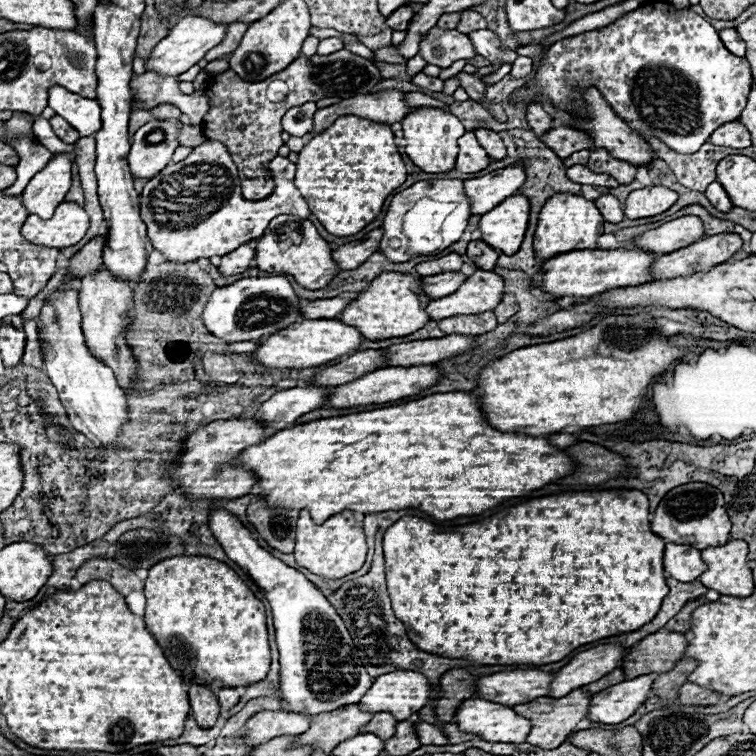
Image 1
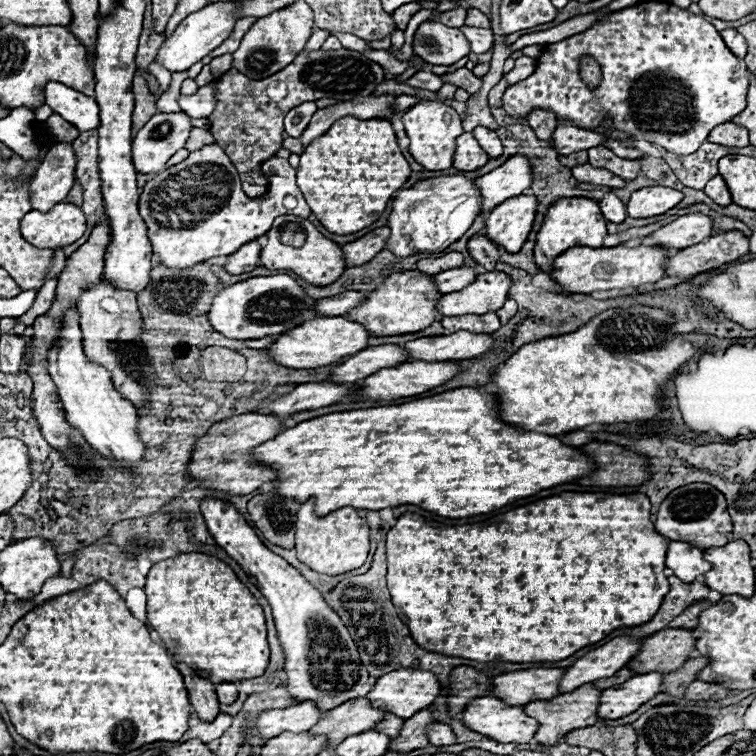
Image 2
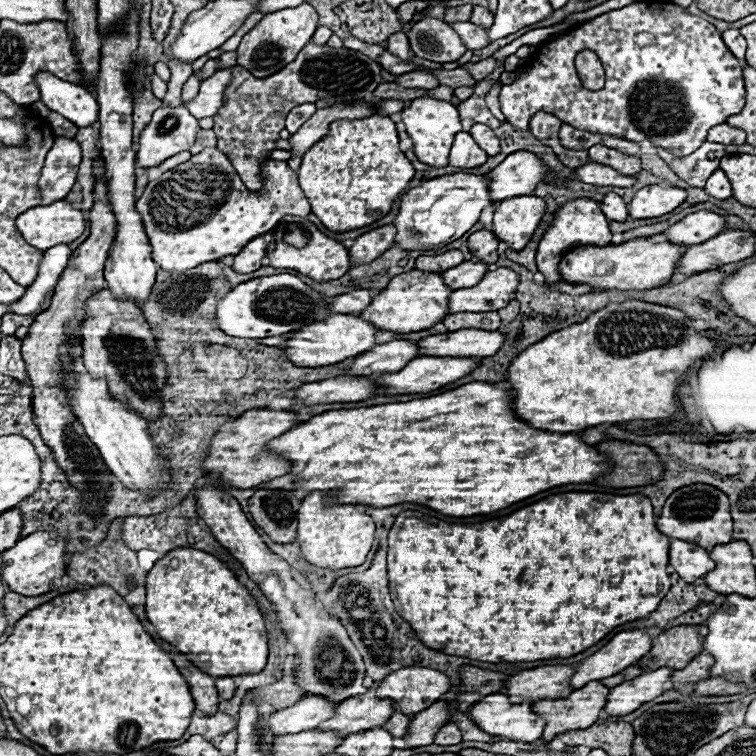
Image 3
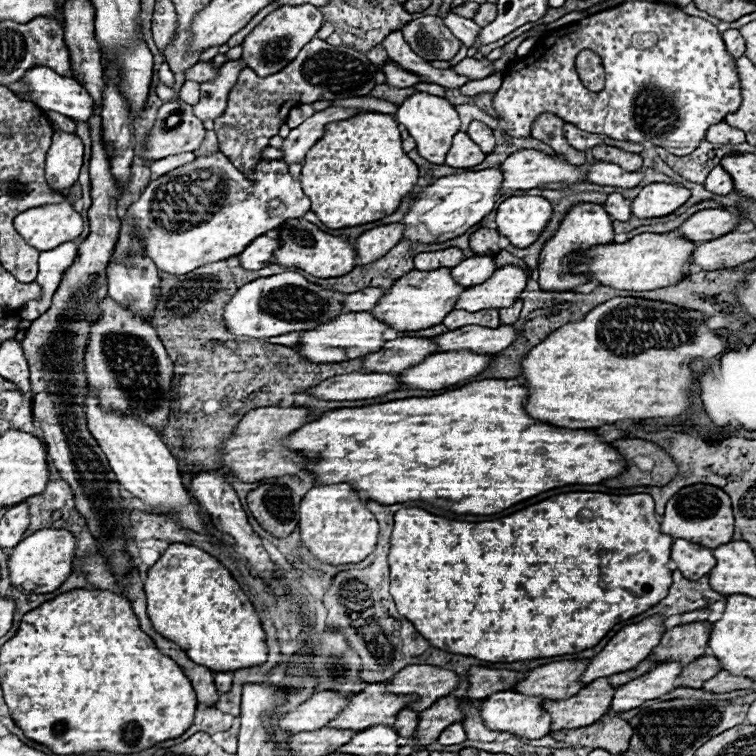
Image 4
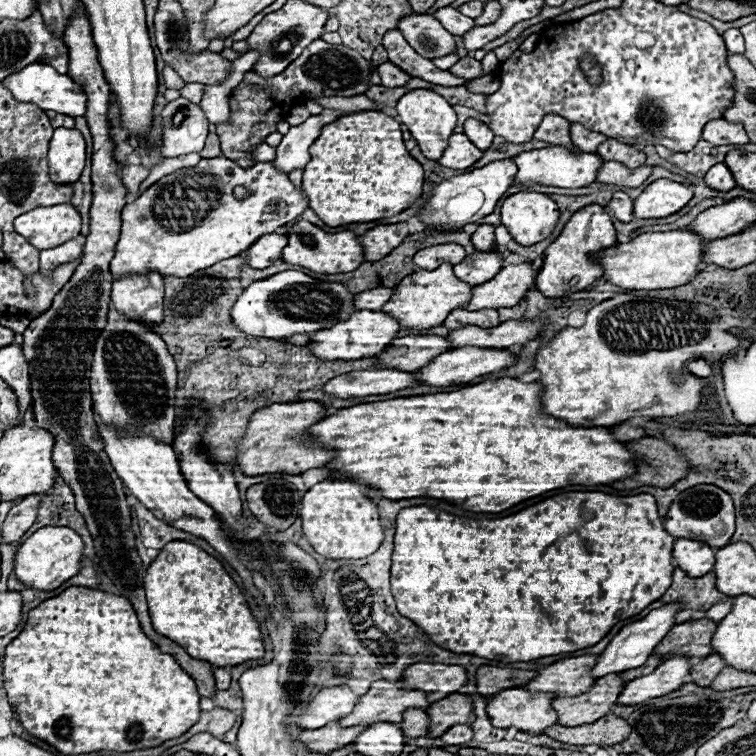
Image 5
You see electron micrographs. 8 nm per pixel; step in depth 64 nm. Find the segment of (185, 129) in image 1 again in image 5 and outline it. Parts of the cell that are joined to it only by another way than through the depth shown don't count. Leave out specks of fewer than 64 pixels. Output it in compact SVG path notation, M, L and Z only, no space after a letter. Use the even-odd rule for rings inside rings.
M208 134L208 138L206 138L206 146L204 146L204 150L200 152L200 156L202 158L216 158L216 156L220 156L222 154L222 150L220 150L220 140L218 140L218 134Z

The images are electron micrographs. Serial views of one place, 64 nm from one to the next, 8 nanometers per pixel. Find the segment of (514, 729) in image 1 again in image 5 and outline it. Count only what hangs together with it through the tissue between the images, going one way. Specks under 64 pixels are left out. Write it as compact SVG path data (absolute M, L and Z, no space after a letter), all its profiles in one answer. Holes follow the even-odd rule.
M506 688L498 692L486 706L496 728L516 726L522 732L542 734L544 728L558 722L558 714L552 712L552 694L530 692L526 688Z

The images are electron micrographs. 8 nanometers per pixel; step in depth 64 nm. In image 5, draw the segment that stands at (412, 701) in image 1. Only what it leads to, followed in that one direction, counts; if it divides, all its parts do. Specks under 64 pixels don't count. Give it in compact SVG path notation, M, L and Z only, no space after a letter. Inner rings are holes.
M418 662L404 672L404 678L398 684L400 688L424 690L430 702L438 702L466 686L468 674L460 664Z

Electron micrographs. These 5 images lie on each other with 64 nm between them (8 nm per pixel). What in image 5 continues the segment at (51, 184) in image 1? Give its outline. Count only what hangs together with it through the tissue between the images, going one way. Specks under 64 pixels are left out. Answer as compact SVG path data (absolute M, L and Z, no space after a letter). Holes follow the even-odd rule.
M56 128L50 140L50 176L56 184L72 184L80 178L86 162L86 142L76 128Z

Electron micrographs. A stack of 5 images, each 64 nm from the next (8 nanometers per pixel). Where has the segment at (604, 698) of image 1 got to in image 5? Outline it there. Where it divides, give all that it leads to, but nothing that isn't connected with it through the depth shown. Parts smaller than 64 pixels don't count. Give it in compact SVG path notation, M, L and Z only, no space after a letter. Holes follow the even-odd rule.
M674 656L664 660L652 674L634 678L624 686L618 704L640 704L648 698L658 698L670 694L686 684L686 676L690 674L692 660L686 656Z

